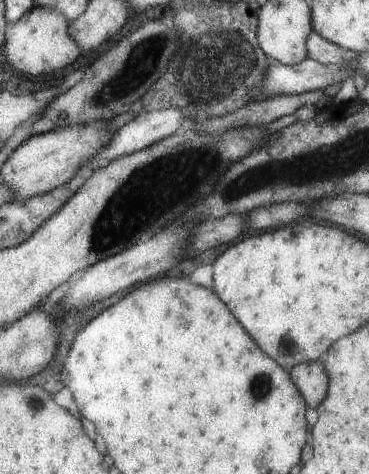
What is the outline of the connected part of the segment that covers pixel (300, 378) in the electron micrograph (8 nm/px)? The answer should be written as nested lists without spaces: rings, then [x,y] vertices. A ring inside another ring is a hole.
[[[318,359],[297,364],[289,370],[289,374],[307,402],[307,406],[318,408],[320,402],[326,398],[328,382],[330,382],[324,360]]]

